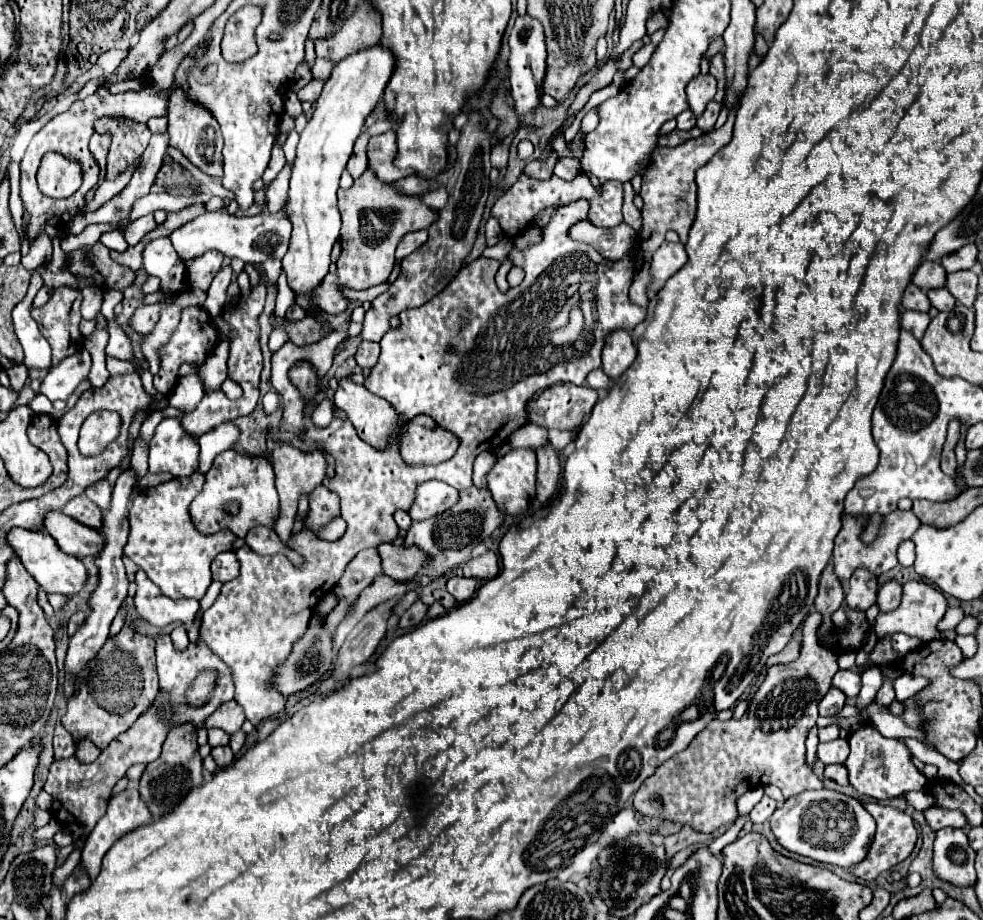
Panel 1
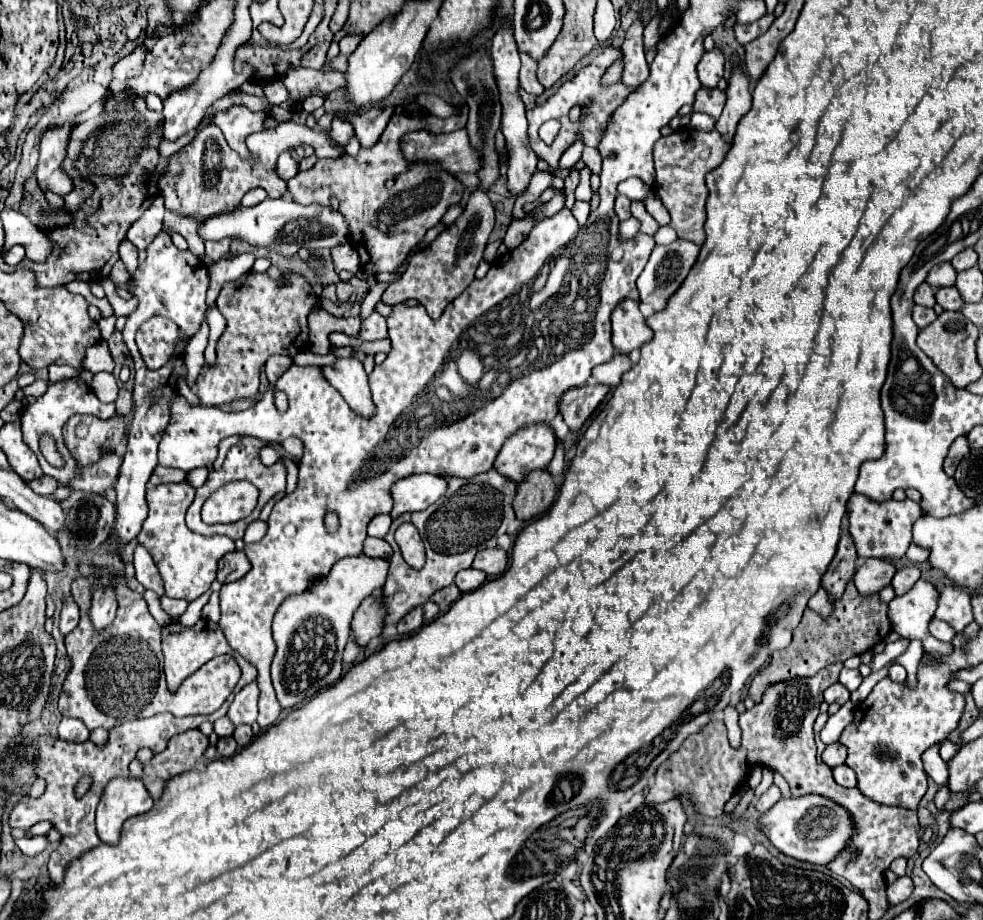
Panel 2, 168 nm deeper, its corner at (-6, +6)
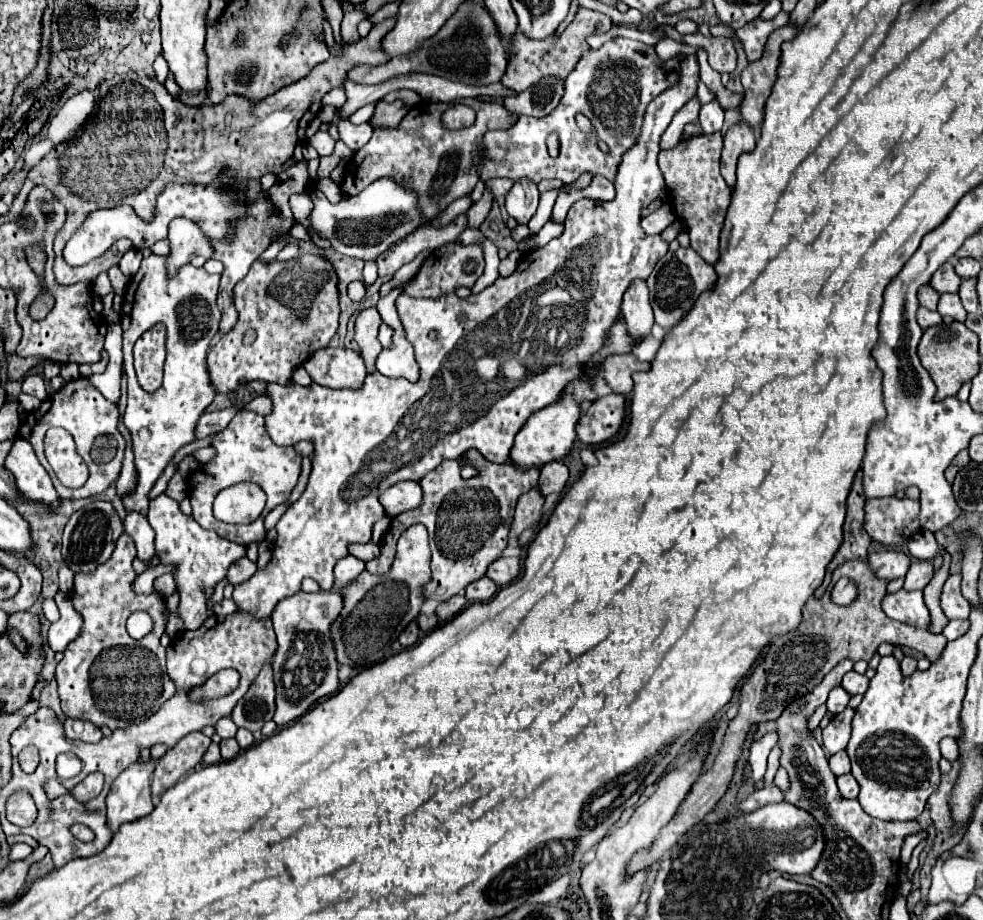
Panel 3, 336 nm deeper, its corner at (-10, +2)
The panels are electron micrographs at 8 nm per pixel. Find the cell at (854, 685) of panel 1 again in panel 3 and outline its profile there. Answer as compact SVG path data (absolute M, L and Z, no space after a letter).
M849 671L849 673L845 673L841 685L843 685L843 687L847 689L847 693L851 693L851 695L857 695L857 693L863 695L863 693L867 691L869 679L867 679L867 675L859 675L857 671Z

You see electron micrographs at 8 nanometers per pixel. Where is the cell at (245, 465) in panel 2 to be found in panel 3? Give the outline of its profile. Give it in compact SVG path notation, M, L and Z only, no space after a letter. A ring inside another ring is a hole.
M239 411L233 417L233 421L229 423L229 427L213 437L211 447L217 453L215 459L211 459L209 463L205 463L201 467L205 471L205 473L201 473L201 481L197 485L191 485L191 489L189 489L193 519L203 529L211 529L217 535L221 535L223 539L239 543L239 545L249 545L253 541L261 541L265 537L263 517L271 509L275 509L277 505L287 501L287 497L291 495L291 489L297 485L303 457L293 447L275 445L265 429L265 419L261 415L257 415L255 411ZM241 481L253 481L267 493L267 505L263 509L263 515L257 521L253 521L253 525L227 525L227 523L217 521L213 517L213 511L211 511L215 495L221 489L225 489L229 485L237 485Z

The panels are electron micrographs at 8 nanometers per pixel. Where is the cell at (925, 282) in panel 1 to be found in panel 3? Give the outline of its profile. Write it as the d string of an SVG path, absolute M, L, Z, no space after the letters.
M943 263L931 277L931 287L937 293L957 293L961 285L961 277L957 277L955 269L951 263Z

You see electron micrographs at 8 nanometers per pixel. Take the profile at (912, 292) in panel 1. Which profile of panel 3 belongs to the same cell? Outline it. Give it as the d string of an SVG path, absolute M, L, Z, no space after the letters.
M923 285L919 289L919 305L921 307L935 311L937 309L937 301L939 301L939 293L931 285Z

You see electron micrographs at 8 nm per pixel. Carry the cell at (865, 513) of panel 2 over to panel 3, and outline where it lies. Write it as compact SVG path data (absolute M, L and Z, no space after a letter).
M903 497L867 499L865 531L881 545L905 543L919 525L919 501Z

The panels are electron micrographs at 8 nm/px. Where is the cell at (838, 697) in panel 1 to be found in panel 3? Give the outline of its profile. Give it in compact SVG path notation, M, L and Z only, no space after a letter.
M835 687L831 693L829 693L829 699L827 699L827 709L829 709L829 713L833 713L833 715L837 715L837 713L841 713L847 705L849 705L849 699L851 699L851 695L843 689L843 687Z

